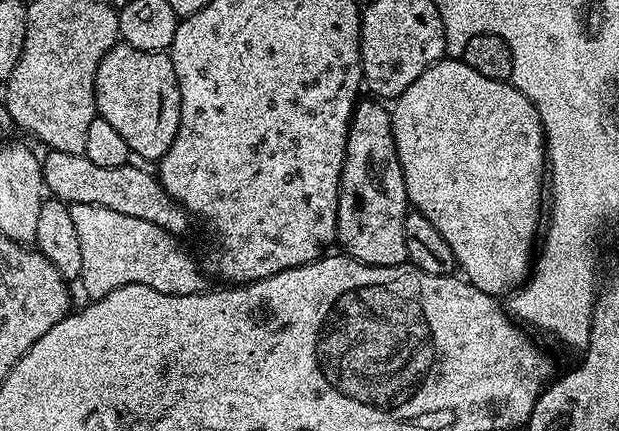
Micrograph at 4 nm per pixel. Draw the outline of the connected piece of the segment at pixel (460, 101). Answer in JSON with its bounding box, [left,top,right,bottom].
[391,60,547,295]

